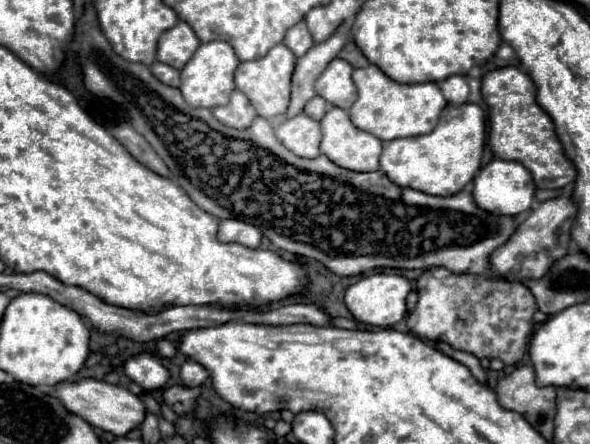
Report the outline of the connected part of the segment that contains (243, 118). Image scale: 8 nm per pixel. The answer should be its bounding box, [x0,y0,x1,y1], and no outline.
[213,91,257,129]

